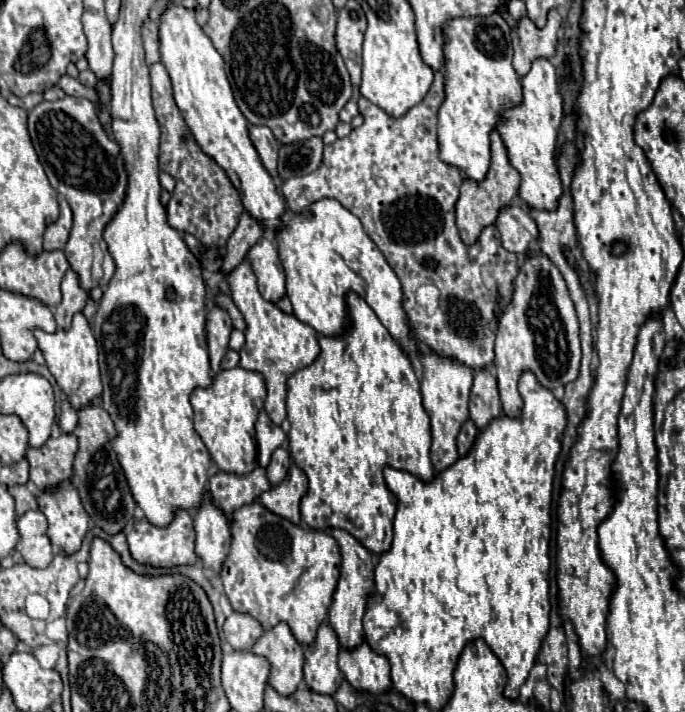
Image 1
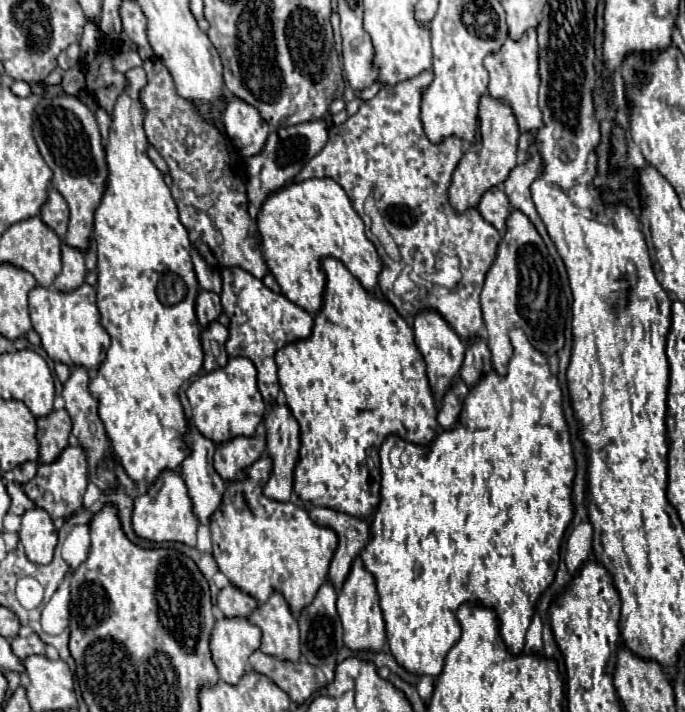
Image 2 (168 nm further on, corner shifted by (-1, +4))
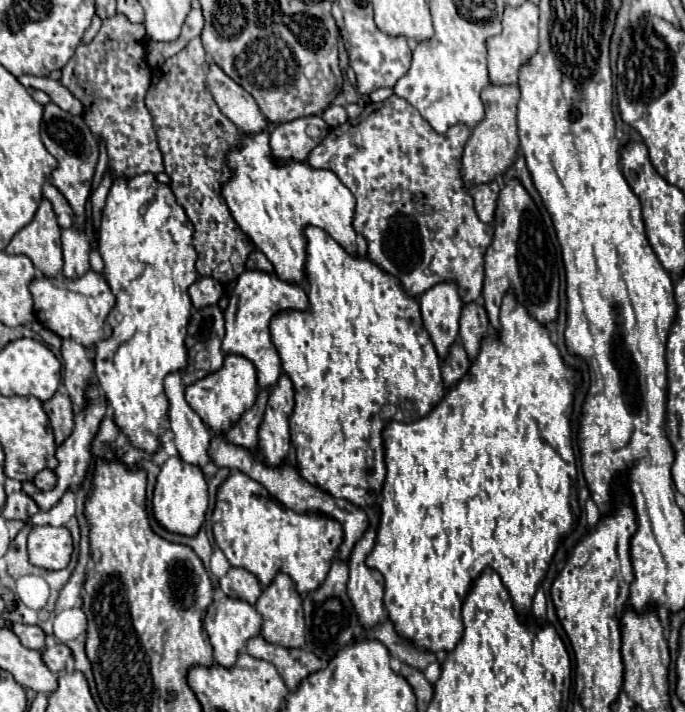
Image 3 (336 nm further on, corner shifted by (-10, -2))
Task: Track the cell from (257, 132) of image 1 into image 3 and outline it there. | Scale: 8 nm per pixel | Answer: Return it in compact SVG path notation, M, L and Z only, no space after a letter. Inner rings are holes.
M208 64L206 76L218 108L236 124L238 132L262 132L262 128L268 132L266 116L262 116L256 100L242 86L228 78L216 64Z

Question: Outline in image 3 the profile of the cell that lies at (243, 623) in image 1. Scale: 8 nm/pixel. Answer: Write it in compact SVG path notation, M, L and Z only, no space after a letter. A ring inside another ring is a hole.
M232 568L224 578L220 578L220 588L228 598L246 600L248 604L256 604L258 596L262 594L258 580L242 568Z

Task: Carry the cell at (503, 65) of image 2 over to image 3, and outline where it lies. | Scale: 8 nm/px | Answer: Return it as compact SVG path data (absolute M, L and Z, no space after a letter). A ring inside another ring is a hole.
M522 4L518 8L506 6L502 26L504 26L502 34L488 40L488 72L490 72L492 84L516 84L522 64L528 64L534 52L538 52L538 8L534 4Z

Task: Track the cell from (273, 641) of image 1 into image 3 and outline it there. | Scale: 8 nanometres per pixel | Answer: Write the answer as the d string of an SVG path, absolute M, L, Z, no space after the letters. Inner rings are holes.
M278 574L274 578L274 582L264 588L262 596L256 602L256 612L262 616L262 632L260 636L270 642L270 644L278 644L284 648L304 648L304 612L302 612L302 598L296 594L294 584L290 580L290 576L286 574Z

